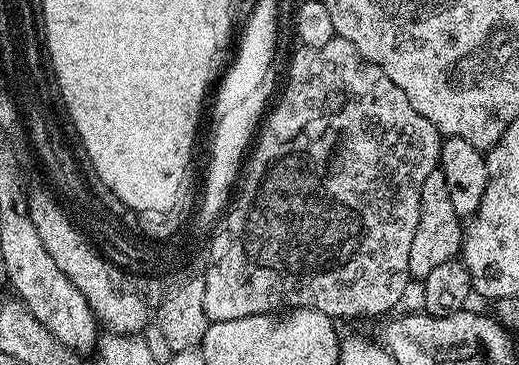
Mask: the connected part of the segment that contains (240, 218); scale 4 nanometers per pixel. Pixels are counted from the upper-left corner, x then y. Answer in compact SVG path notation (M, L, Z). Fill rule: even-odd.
M338 38L325 42L320 48L300 47L299 53L291 60L291 69L287 72L287 85L283 93L278 93L279 101L266 113L257 139L245 160L237 191L223 212L224 223L215 239L214 267L206 279L207 312L227 322L237 318L250 316L266 316L280 310L293 308L312 308L321 310L321 314L343 320L359 320L362 316L383 316L387 311L398 309L401 293L405 290L409 274L409 246L413 243L413 234L417 234L417 218L421 206L421 186L429 174L439 166L439 146L441 134L417 110L413 110L413 102L405 98L405 90L363 55L349 42Z

